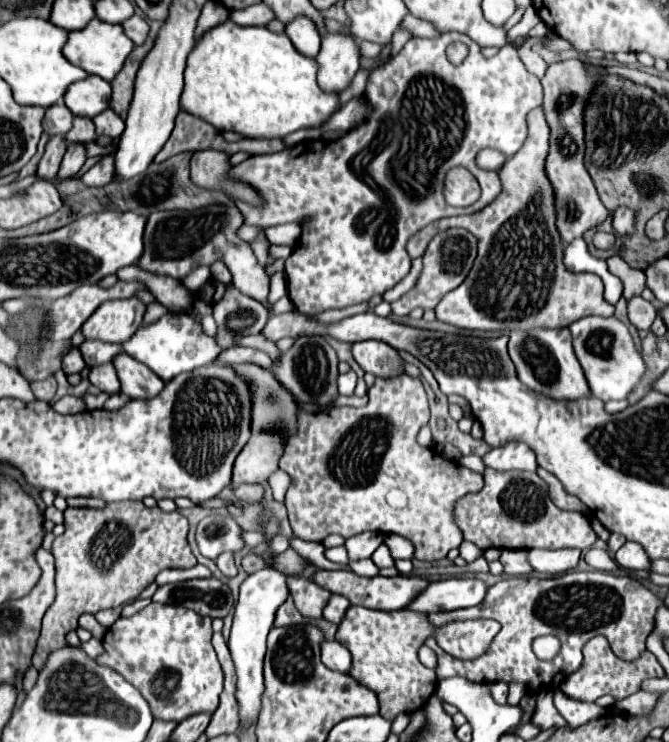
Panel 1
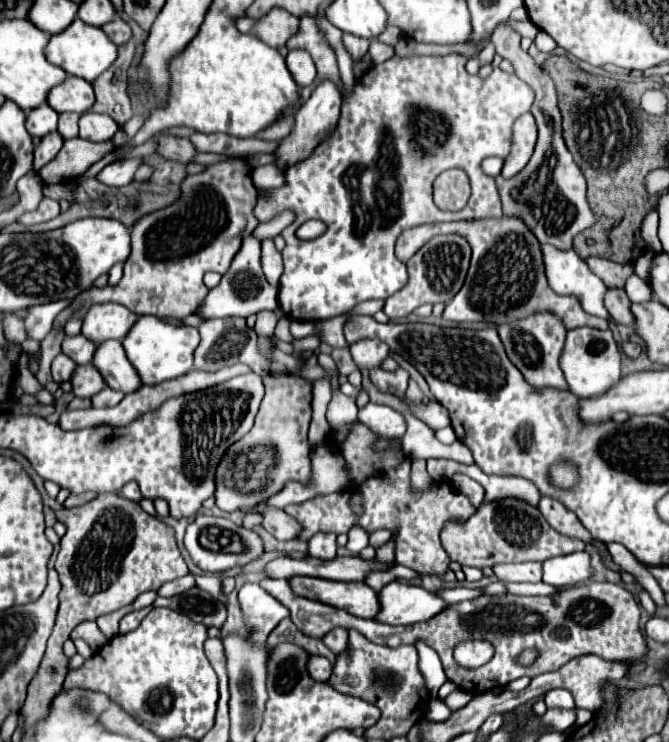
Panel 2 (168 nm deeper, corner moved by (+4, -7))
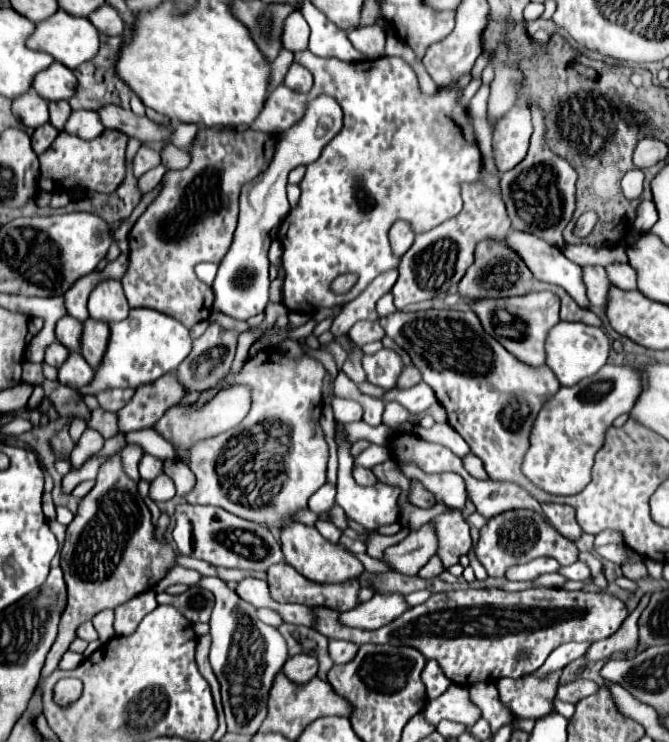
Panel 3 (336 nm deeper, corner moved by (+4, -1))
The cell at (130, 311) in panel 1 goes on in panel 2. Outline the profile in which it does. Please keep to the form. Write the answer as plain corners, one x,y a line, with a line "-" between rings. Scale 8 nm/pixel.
118,303
92,305
92,309
84,317
82,335
96,345
110,339
122,341
138,319
140,319
138,313
132,313
130,309

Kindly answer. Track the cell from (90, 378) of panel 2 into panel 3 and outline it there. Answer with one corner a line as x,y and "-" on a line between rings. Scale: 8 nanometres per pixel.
70,353
58,369
58,381
72,389
80,389
94,377
94,369
82,359
80,353

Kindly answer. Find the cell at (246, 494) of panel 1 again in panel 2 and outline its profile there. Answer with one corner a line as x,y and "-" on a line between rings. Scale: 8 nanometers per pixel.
258,503
256,509
262,509
262,527
268,533
272,533
278,541
288,541
292,537
298,537
300,525
282,509
270,507
268,503

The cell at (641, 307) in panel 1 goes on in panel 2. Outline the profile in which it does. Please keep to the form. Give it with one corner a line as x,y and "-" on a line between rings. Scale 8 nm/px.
608,289
606,293
606,309
620,325
634,325
634,315
630,309
630,299
624,289

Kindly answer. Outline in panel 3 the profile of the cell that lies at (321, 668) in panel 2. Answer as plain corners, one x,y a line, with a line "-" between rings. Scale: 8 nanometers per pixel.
294,655
284,663
282,673
292,683
308,683
316,677
316,659
310,659
310,655

